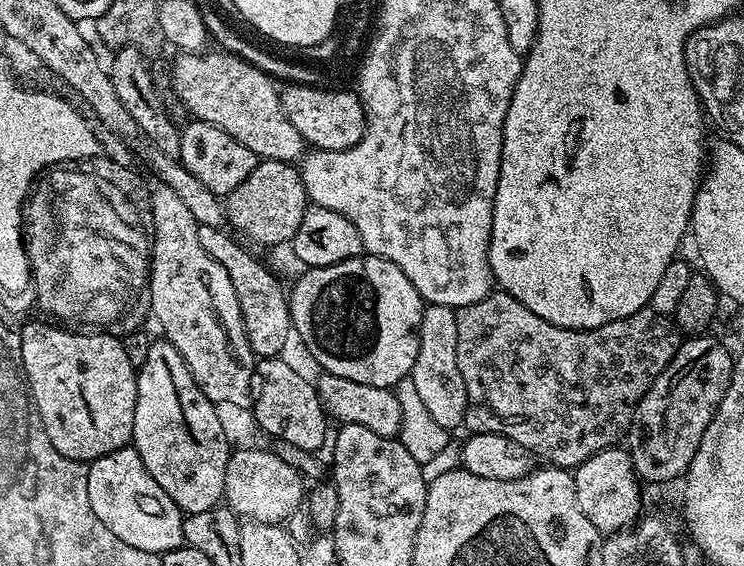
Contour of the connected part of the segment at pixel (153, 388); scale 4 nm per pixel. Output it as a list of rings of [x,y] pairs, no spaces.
[[[163,338],[153,339],[150,354],[136,373],[132,444],[150,478],[170,494],[181,513],[210,510],[224,500],[230,445],[222,434],[216,405],[202,394],[182,354]]]

